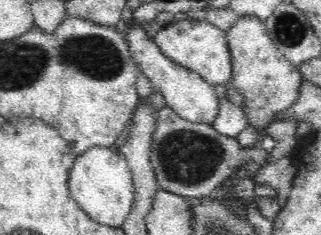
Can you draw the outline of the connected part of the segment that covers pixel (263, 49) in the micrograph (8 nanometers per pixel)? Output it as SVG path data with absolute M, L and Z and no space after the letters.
M240 16L226 30L227 47L231 53L231 84L244 96L248 127L262 130L269 127L277 113L288 109L299 96L301 71L275 47L265 23L257 17Z

